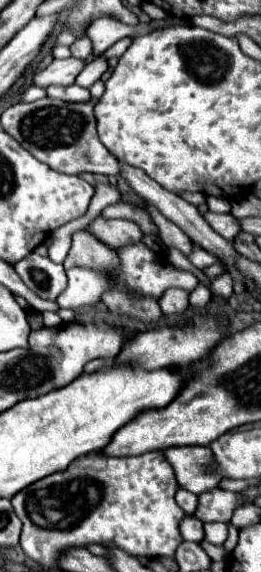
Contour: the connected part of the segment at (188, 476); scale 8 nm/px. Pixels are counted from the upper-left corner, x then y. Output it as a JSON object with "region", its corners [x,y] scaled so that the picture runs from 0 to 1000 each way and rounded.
{"region":[[[663,780],[632,783],[625,794],[670,822],[686,853],[739,864],[831,853],[847,832],[785,815],[808,808],[808,787],[793,780]]]}

